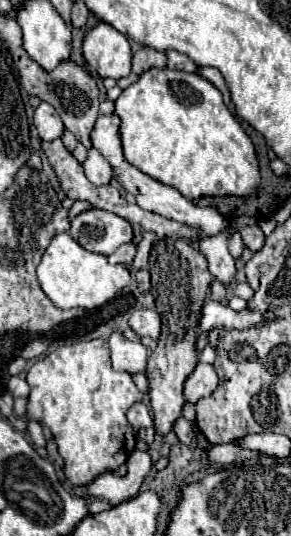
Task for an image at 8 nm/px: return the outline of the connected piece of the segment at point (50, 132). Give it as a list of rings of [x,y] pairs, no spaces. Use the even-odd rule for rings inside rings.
[[[40,102],[40,106],[34,110],[34,126],[36,126],[40,138],[48,140],[48,142],[54,138],[60,138],[64,132],[64,124],[62,124],[60,116],[46,102]]]

